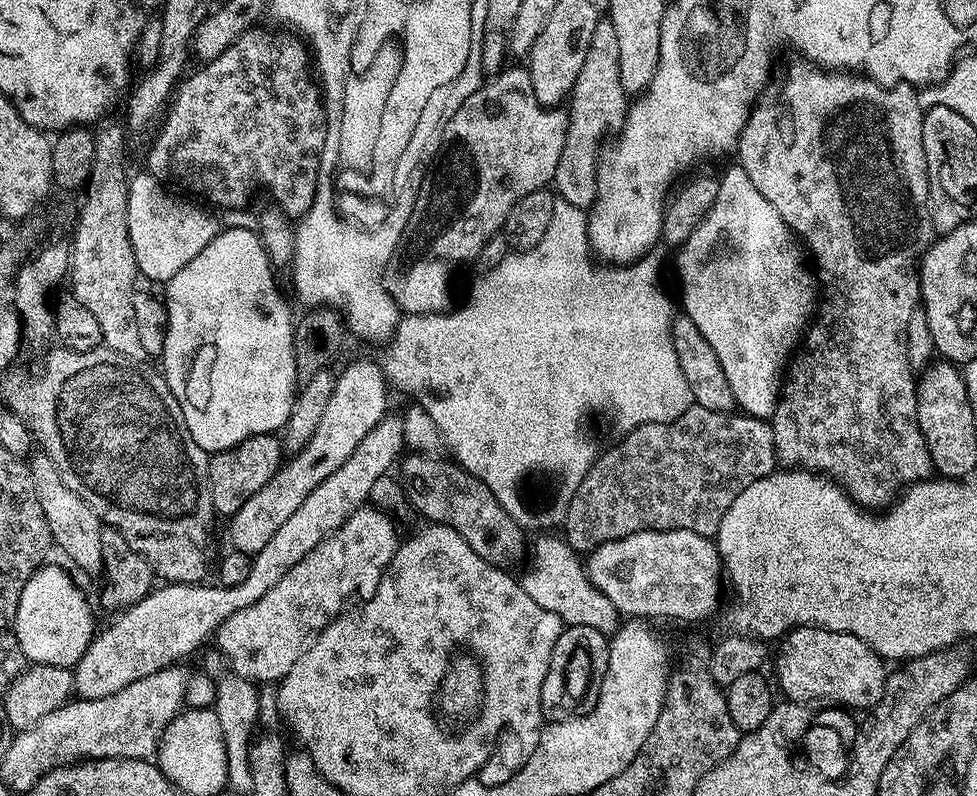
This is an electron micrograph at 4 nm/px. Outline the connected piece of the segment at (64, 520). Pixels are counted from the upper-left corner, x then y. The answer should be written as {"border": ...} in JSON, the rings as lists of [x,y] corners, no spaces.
{"border":[[[36,455],[27,461],[27,466],[32,471],[34,494],[38,494],[42,514],[46,514],[46,526],[52,535],[53,545],[57,549],[60,547],[72,559],[74,567],[81,568],[84,572],[99,573],[104,563],[102,562],[102,534],[100,533],[102,522],[98,514],[94,514],[91,506],[82,498],[78,498],[78,494],[74,494],[74,490],[70,490],[66,482],[62,482],[58,474],[58,466],[54,466],[49,456]]]}

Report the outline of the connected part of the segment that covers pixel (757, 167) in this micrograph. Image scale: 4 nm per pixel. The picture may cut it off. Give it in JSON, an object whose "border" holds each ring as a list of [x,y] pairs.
{"border":[[[796,58],[796,61],[789,66],[788,73],[784,76],[784,81],[780,84],[780,97],[777,98],[776,104],[770,105],[769,108],[763,108],[763,106],[753,108],[752,113],[748,116],[746,126],[742,130],[738,145],[738,157],[740,156],[740,160],[738,160],[739,167],[744,168],[746,174],[750,174],[750,182],[754,182],[754,186],[761,192],[762,198],[766,198],[766,202],[770,202],[770,206],[774,206],[774,210],[778,210],[778,214],[782,214],[782,222],[786,222],[786,226],[789,230],[795,233],[802,241],[803,247],[807,249],[811,259],[814,261],[815,271],[819,273],[822,280],[822,275],[824,275],[825,284],[823,280],[822,296],[823,299],[824,296],[828,299],[825,304],[823,301],[823,303],[819,305],[818,315],[815,317],[811,327],[807,329],[798,351],[791,357],[790,363],[786,368],[786,375],[782,380],[782,395],[780,399],[776,401],[776,409],[774,410],[774,414],[770,417],[770,423],[774,430],[774,450],[776,451],[776,459],[785,469],[803,468],[817,474],[827,474],[847,492],[848,497],[850,497],[854,503],[860,505],[861,508],[869,510],[883,510],[887,508],[893,500],[897,499],[901,489],[912,484],[912,460],[926,460],[926,458],[924,458],[924,451],[928,448],[926,438],[918,426],[918,410],[916,409],[916,386],[918,380],[914,375],[913,368],[908,365],[908,355],[906,354],[906,334],[910,326],[910,314],[917,312],[918,305],[920,304],[920,274],[918,271],[918,261],[923,257],[924,253],[928,251],[928,246],[934,239],[934,229],[932,226],[933,209],[929,207],[928,167],[926,166],[926,154],[922,150],[922,122],[924,121],[925,111],[926,109],[920,105],[919,91],[911,84],[893,84],[885,87],[883,84],[869,80],[867,75],[857,74],[852,70],[829,70],[827,68],[821,68],[819,64],[811,63],[803,58]]]}

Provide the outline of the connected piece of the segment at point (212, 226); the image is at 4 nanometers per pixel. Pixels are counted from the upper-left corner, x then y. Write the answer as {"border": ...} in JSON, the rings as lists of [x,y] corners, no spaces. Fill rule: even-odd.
{"border":[[[146,170],[134,179],[128,180],[127,217],[129,219],[130,246],[134,250],[134,258],[137,260],[137,273],[148,280],[161,280],[167,282],[190,262],[190,258],[198,258],[206,246],[219,232],[222,224],[219,224],[207,207],[199,208],[196,204],[187,204],[179,200],[165,185],[153,178]]]}

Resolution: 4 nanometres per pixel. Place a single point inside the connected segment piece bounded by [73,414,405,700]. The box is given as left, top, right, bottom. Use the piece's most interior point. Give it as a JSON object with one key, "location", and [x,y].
{"location":[170,622]}

